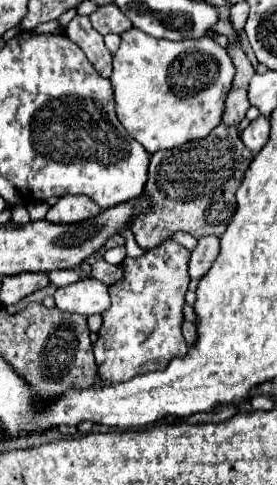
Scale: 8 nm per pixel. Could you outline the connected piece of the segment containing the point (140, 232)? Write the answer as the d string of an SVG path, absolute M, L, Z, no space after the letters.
M239 41L229 43L227 51L235 65L235 77L225 101L223 121L205 139L151 155L149 179L145 185L145 191L151 195L151 211L139 215L139 219L131 223L131 231L141 249L153 249L161 241L171 239L177 231L187 231L197 239L205 235L221 237L235 213L235 191L253 159L253 153L241 143L239 121L249 109L247 87L255 69Z

